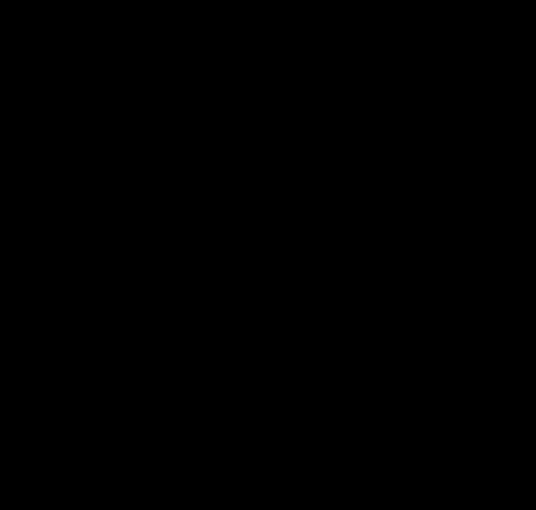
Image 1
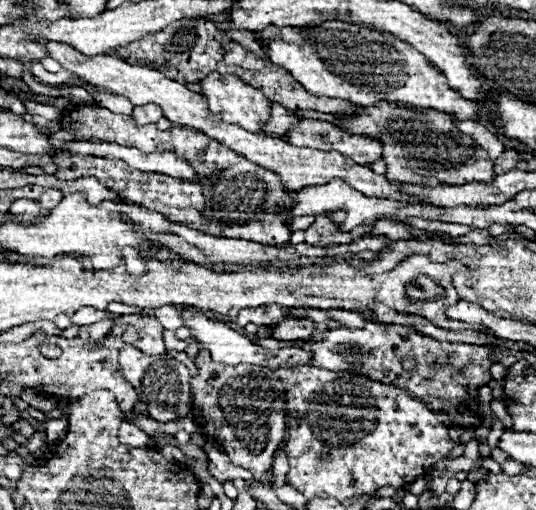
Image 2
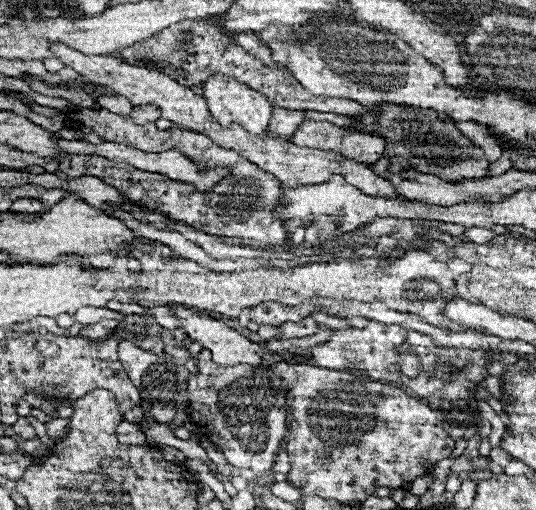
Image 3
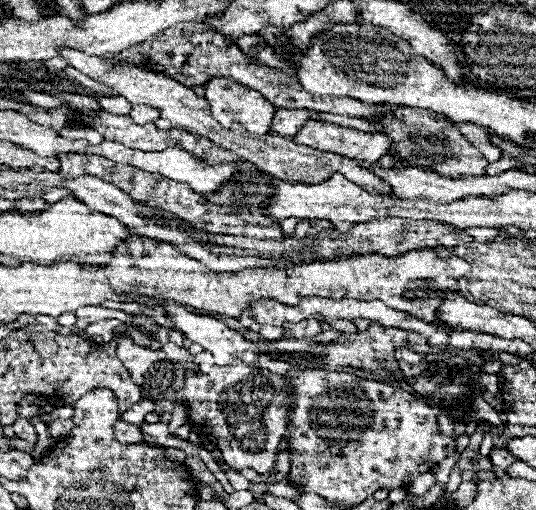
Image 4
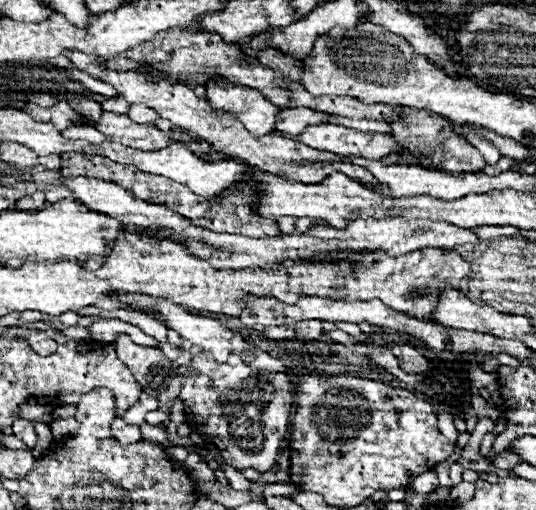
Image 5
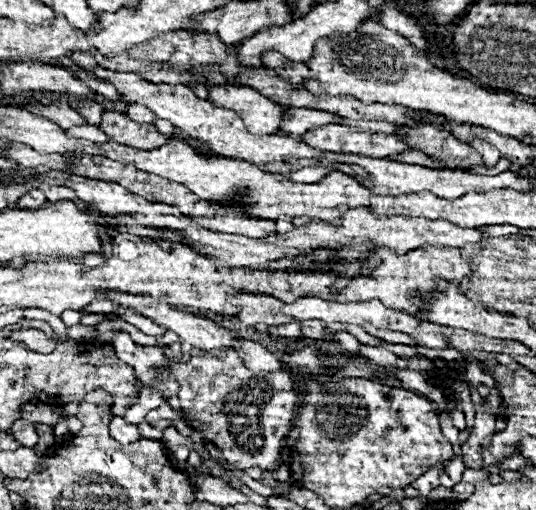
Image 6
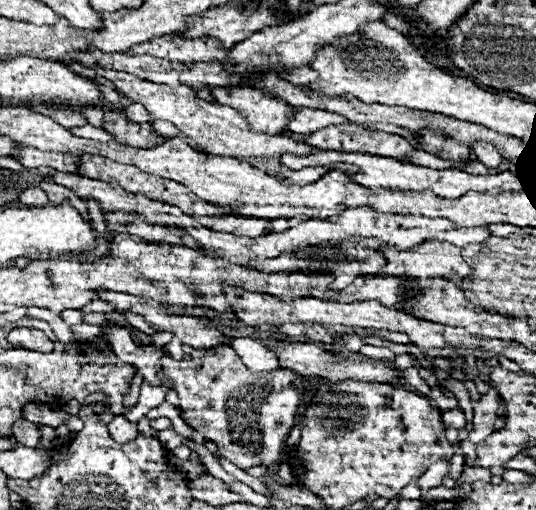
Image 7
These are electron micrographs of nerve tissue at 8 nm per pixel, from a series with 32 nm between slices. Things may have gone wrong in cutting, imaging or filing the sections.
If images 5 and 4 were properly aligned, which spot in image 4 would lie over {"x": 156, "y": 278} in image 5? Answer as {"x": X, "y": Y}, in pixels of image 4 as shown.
{"x": 156, "y": 278}

